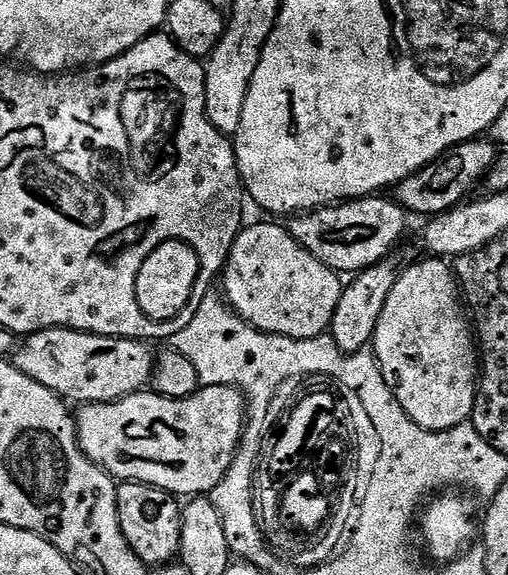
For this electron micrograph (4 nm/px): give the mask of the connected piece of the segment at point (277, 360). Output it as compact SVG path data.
M209 294L201 302L201 306L197 306L193 322L189 322L189 326L185 326L185 330L181 330L173 338L173 347L175 351L185 354L189 362L193 362L193 366L197 366L200 385L230 384L239 389L247 401L243 441L239 444L229 470L225 470L225 478L217 482L217 486L209 493L209 498L221 514L221 522L225 526L225 542L232 545L238 540L256 542L261 535L261 529L256 525L256 519L251 517L247 484L251 484L251 461L258 448L259 435L268 422L279 389L304 370L315 372L329 367L327 351L332 351L333 345L326 335L312 340L290 340L257 330L251 324L245 323L222 295Z

